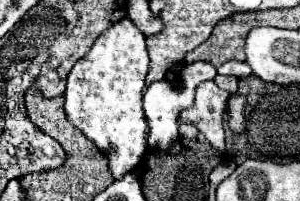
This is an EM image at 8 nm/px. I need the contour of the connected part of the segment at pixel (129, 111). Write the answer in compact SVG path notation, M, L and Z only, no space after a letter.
M123 19L105 29L91 51L73 67L67 77L65 113L99 149L105 151L115 179L139 165L147 151L147 123L141 107L145 77L149 71L149 53L139 29Z

